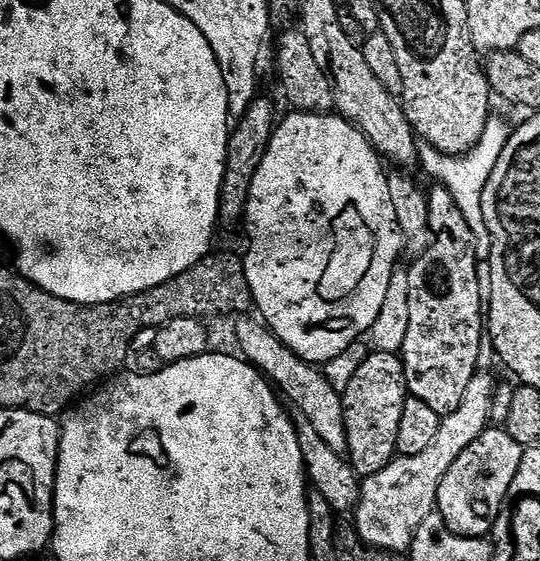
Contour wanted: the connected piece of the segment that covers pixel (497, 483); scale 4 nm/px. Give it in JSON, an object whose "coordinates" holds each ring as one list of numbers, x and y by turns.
{"coordinates":[[488,429,480,441,467,442,464,453,452,461,448,473,444,473,444,481,440,481,436,509,457,535,480,539,493,532,502,512,502,502,508,497,508,489,516,477,523,450,516,441,504,438,501,430]]}

